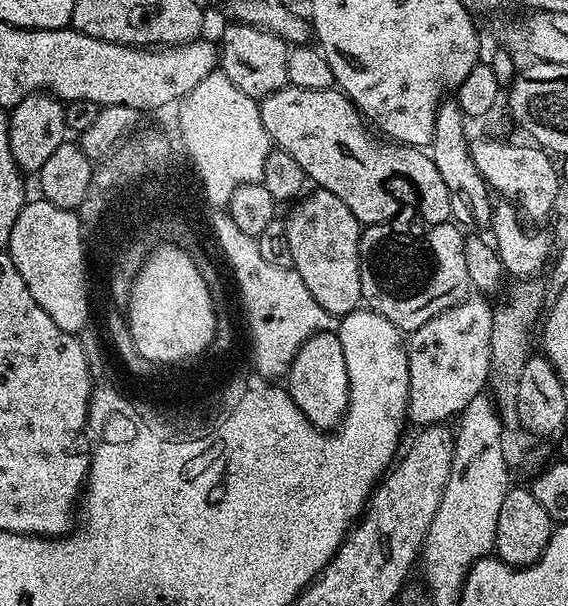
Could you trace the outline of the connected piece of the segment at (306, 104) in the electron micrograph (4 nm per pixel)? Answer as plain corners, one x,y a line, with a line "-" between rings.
293,86
281,88
271,96
262,97
260,118
264,118
264,130
268,130
273,147
292,154
307,177
313,183
315,180
314,184
319,189
336,194
362,226
393,221
393,216
398,212
398,200
389,184
398,179
407,180
418,191
418,208
427,225
444,224
451,219
450,191
448,186
444,186
444,178
440,178
440,170
436,170
436,162
429,151
379,138
363,120
358,107
337,87
324,90
304,90

